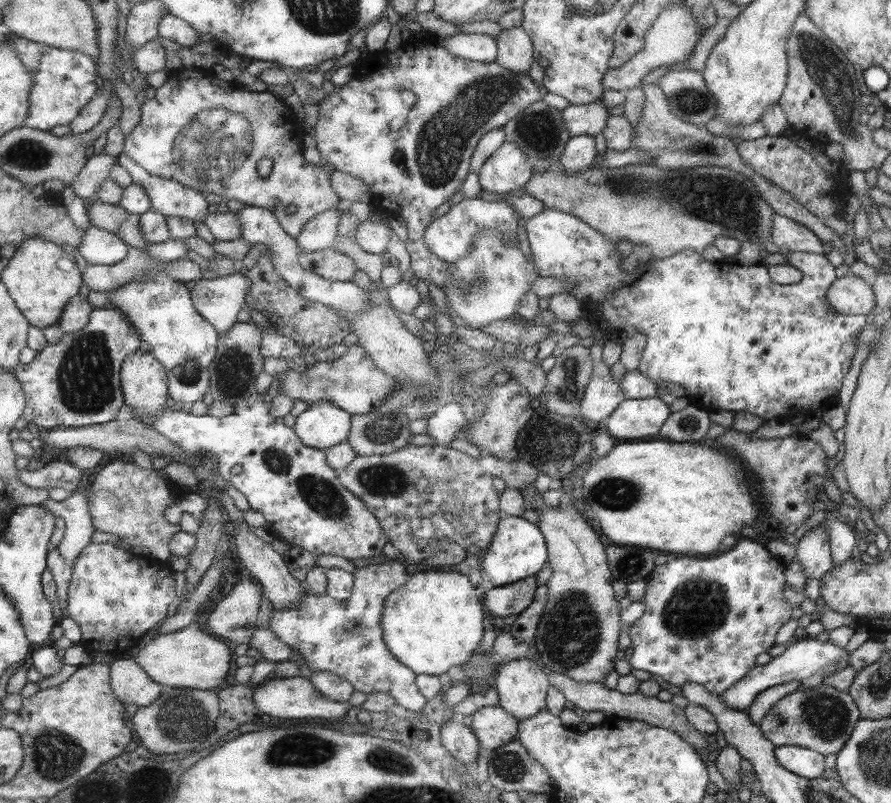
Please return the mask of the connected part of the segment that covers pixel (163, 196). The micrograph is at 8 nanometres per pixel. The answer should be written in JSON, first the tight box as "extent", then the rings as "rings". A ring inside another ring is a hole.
{"extent":[118,151,208,222],"rings":[[[124,151],[118,160],[131,173],[135,184],[142,186],[152,198],[152,211],[165,217],[177,216],[191,222],[203,222],[208,207],[204,194],[187,188],[174,178],[151,174],[138,162],[131,160]]]}

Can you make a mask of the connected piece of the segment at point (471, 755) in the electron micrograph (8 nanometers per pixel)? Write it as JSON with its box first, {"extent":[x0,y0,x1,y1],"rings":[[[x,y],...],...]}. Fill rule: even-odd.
{"extent":[438,720,480,765],"rings":[[[446,720],[438,730],[441,746],[455,759],[457,765],[476,761],[480,744],[473,731],[463,723]]]}

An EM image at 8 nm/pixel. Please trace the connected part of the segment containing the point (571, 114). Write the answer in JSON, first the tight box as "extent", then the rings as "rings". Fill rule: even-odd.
{"extent":[561,101,608,137],"rings":[[[595,101],[582,106],[569,105],[561,111],[561,121],[569,137],[595,137],[602,132],[608,117],[606,108]]]}

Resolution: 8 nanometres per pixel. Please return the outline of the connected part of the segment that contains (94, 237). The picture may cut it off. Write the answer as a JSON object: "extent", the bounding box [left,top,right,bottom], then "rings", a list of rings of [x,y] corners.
{"extent":[78,224,131,266],"rings":[[[90,224],[85,231],[78,250],[87,263],[111,266],[127,258],[131,246],[114,232],[99,229],[93,224]]]}

